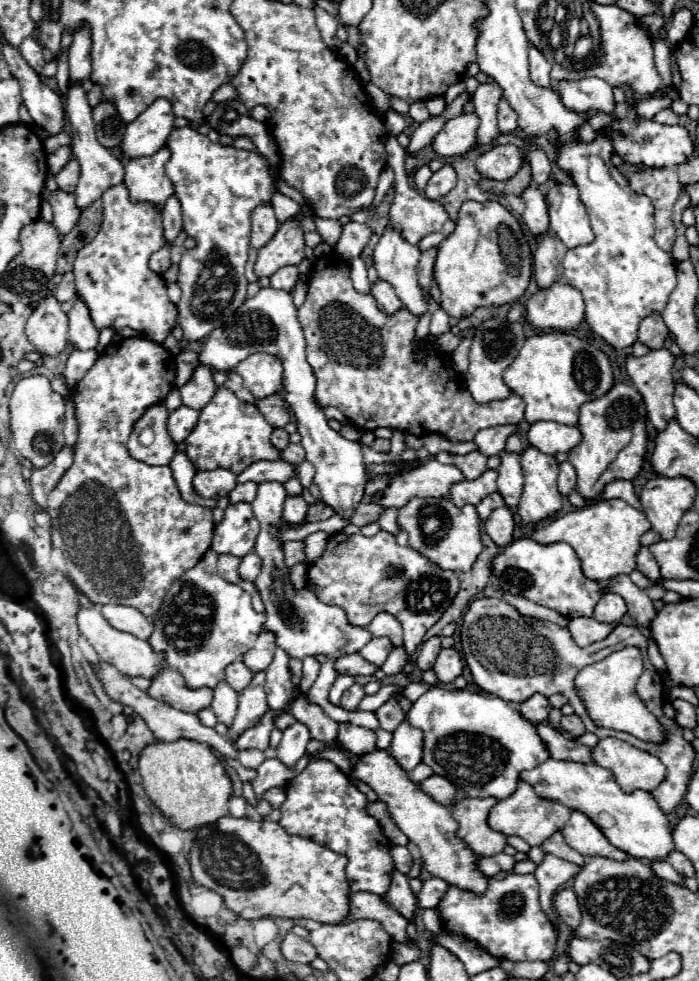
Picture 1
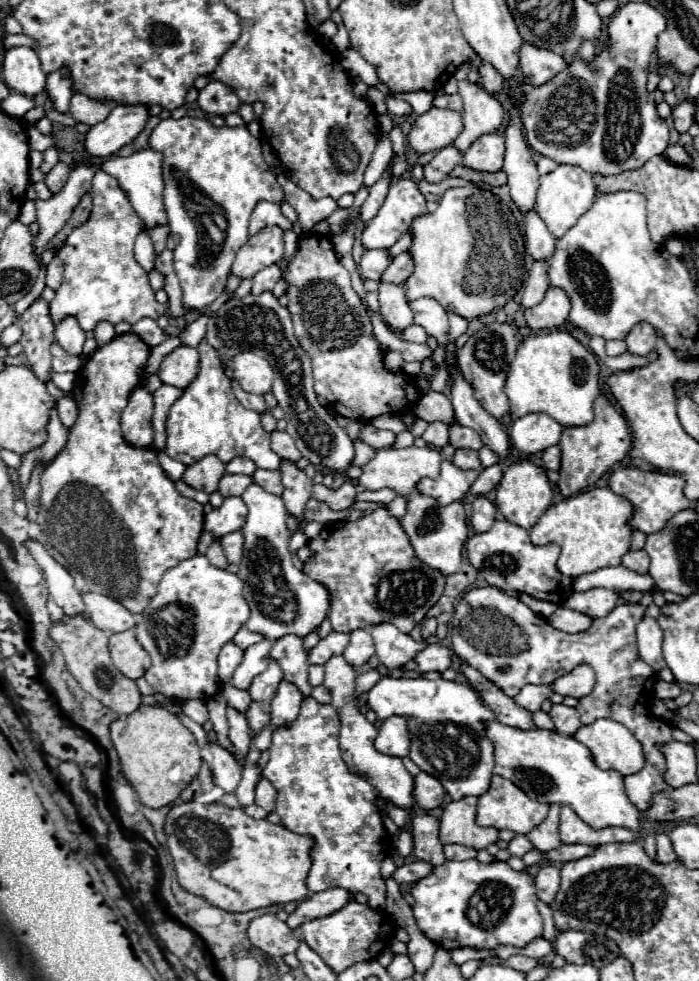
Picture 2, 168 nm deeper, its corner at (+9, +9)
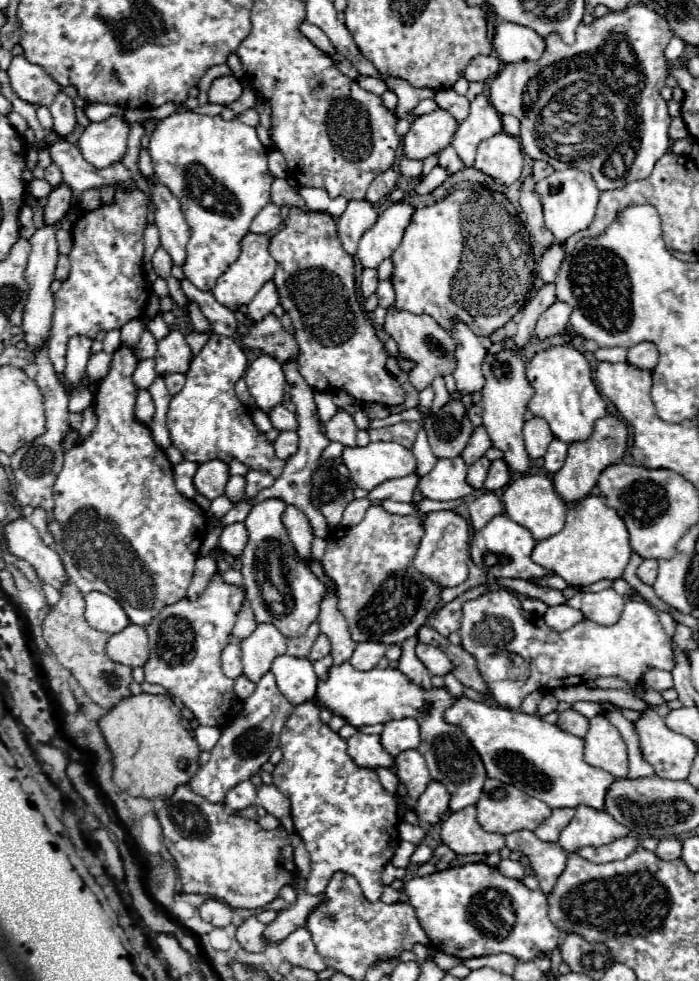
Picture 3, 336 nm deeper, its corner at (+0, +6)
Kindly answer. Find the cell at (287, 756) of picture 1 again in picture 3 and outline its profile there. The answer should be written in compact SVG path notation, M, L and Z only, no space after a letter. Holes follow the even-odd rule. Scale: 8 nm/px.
M278 656L272 662L270 672L276 676L276 684L294 706L312 700L312 692L316 692L316 674L312 662L308 658L298 656Z

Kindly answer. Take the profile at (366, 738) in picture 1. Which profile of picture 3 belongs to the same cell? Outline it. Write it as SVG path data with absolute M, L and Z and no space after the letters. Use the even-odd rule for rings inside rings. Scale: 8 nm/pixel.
M298 704L280 734L282 762L276 764L274 786L288 796L298 836L310 852L312 870L306 880L306 894L322 894L332 872L342 870L354 876L368 902L382 896L382 870L398 848L398 808L394 796L384 790L372 768L358 766L346 752L346 740L320 720L320 708Z

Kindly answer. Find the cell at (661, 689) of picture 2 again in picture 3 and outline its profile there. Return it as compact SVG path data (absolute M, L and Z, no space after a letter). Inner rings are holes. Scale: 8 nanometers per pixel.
M648 668L642 676L642 684L654 688L654 690L666 690L672 688L672 674L666 670L658 670L658 668Z

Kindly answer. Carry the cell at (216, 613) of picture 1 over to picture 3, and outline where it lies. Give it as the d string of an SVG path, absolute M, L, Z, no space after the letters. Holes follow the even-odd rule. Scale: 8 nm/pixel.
M214 576L204 594L190 602L180 600L154 616L146 626L150 656L144 668L144 680L170 690L198 720L200 726L226 726L234 716L240 698L234 694L234 680L220 668L220 652L232 636L236 614L242 606L244 590Z

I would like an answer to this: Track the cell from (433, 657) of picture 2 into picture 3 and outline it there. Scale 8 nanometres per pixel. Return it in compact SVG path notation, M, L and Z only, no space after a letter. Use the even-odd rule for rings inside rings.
M418 644L416 656L428 668L430 674L444 676L452 670L452 662L448 660L448 656L444 656L444 652L440 652L440 648L432 648L430 644Z

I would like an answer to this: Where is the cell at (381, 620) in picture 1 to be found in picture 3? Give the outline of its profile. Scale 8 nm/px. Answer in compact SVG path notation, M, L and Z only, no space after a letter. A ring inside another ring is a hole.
M408 638L404 640L404 644L400 644L402 648L402 656L400 656L400 670L408 676L408 680L424 690L430 690L432 688L432 682L430 682L430 672L426 670L426 666L418 660L414 648L416 648L418 640L416 638Z

